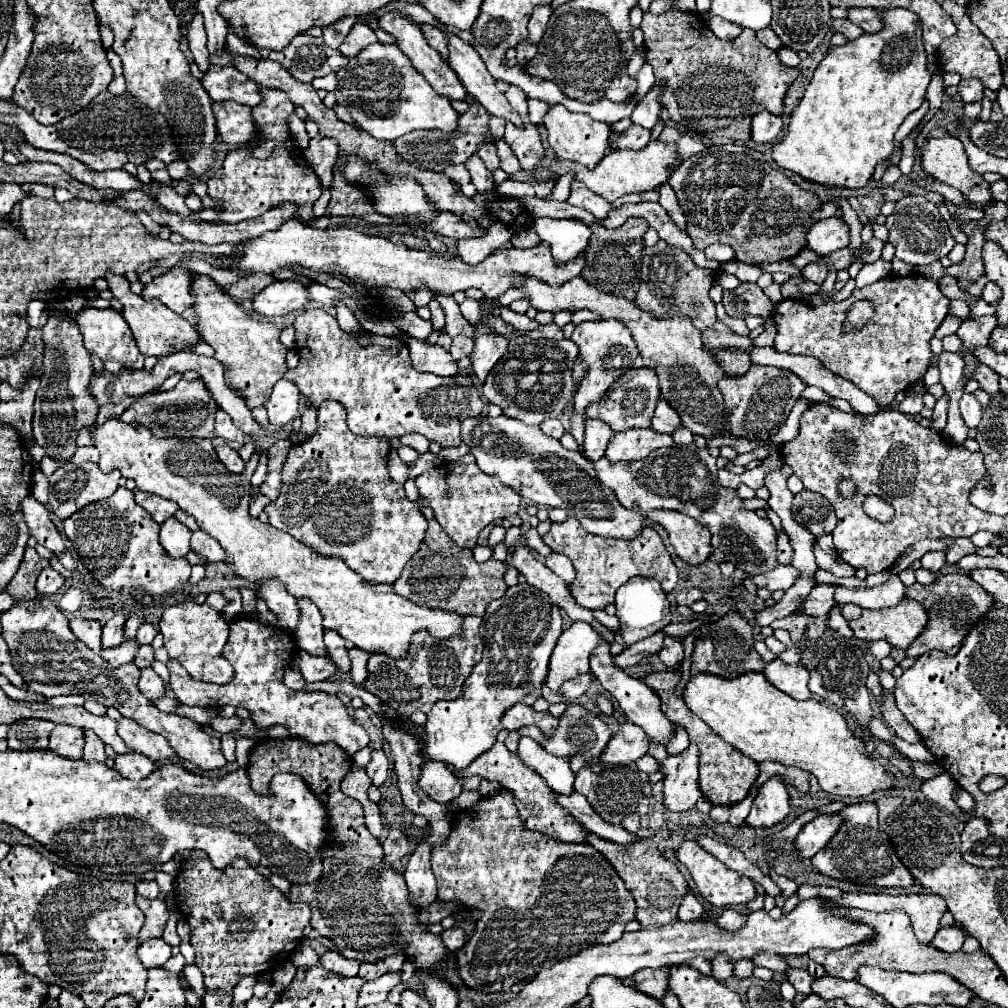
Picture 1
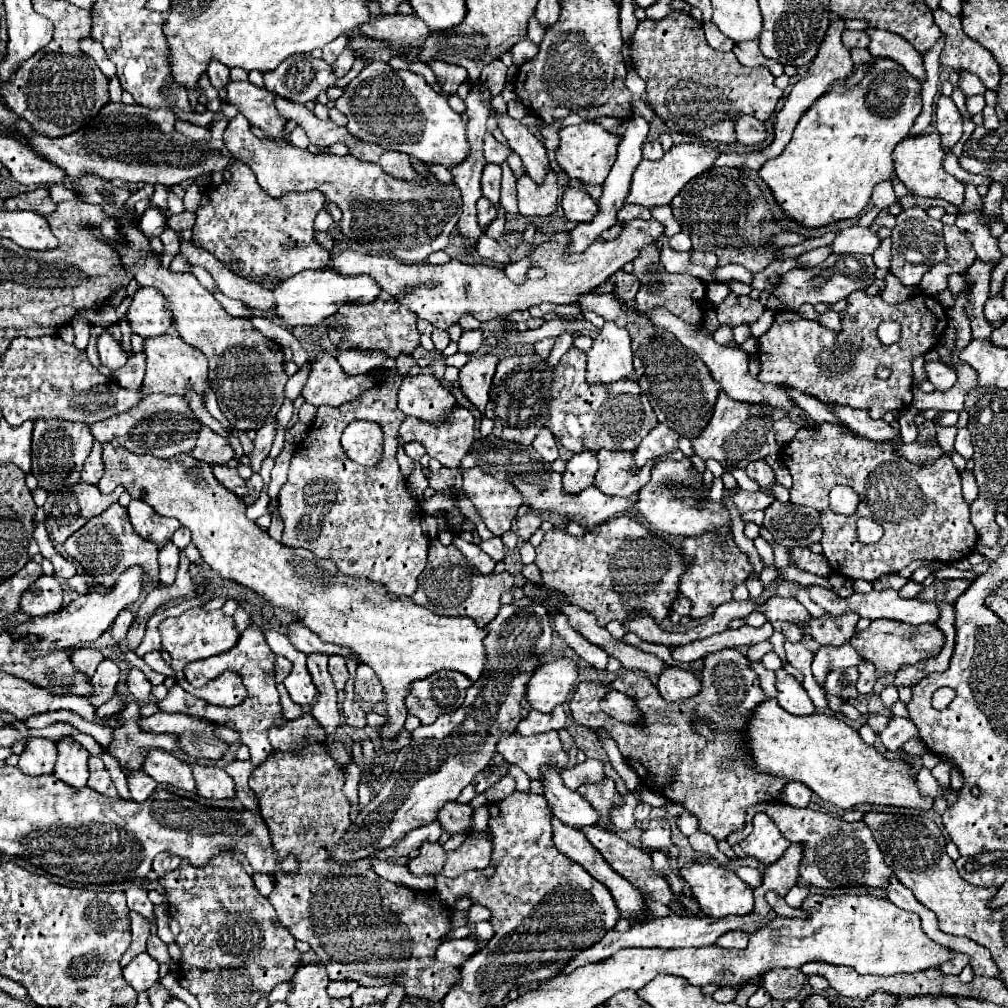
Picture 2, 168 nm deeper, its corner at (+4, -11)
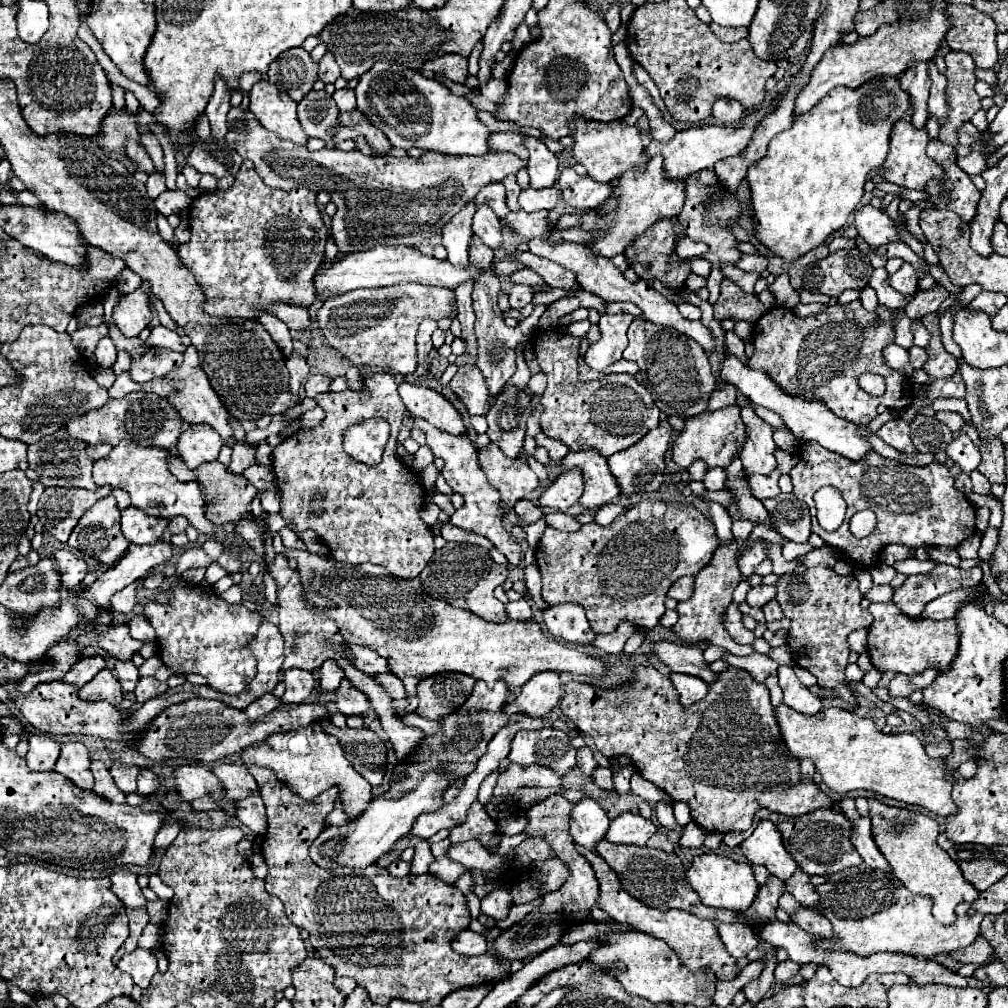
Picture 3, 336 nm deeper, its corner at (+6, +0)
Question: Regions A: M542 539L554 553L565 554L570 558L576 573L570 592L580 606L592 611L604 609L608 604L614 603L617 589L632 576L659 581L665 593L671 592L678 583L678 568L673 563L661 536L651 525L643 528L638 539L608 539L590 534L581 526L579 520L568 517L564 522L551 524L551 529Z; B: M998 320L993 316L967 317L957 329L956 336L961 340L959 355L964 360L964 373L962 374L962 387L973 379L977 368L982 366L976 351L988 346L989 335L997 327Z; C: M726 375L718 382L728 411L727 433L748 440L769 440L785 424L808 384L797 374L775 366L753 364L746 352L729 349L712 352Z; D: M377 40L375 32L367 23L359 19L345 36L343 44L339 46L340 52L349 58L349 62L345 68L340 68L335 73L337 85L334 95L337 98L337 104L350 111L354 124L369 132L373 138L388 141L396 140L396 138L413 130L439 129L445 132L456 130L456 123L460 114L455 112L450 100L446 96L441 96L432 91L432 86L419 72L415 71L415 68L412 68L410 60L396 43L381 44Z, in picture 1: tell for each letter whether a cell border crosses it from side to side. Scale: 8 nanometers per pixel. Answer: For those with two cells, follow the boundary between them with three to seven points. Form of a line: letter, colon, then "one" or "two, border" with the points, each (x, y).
A: one
B: one
C: two, border (751, 362), (742, 373), (726, 375)
D: two, border (376, 42), (370, 43), (349, 59)

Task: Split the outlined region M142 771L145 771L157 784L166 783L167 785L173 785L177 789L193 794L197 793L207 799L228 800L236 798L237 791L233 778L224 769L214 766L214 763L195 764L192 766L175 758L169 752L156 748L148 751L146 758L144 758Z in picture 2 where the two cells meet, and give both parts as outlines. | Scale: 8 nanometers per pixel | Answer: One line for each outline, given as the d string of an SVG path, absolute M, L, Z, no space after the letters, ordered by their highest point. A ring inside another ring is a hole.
M156 748L148 751L142 771L157 784L173 785L177 789L198 794L198 784L192 773L192 765L180 761L167 751Z
M214 763L195 764L192 773L198 784L198 795L213 800L228 800L236 798L236 785L233 778Z

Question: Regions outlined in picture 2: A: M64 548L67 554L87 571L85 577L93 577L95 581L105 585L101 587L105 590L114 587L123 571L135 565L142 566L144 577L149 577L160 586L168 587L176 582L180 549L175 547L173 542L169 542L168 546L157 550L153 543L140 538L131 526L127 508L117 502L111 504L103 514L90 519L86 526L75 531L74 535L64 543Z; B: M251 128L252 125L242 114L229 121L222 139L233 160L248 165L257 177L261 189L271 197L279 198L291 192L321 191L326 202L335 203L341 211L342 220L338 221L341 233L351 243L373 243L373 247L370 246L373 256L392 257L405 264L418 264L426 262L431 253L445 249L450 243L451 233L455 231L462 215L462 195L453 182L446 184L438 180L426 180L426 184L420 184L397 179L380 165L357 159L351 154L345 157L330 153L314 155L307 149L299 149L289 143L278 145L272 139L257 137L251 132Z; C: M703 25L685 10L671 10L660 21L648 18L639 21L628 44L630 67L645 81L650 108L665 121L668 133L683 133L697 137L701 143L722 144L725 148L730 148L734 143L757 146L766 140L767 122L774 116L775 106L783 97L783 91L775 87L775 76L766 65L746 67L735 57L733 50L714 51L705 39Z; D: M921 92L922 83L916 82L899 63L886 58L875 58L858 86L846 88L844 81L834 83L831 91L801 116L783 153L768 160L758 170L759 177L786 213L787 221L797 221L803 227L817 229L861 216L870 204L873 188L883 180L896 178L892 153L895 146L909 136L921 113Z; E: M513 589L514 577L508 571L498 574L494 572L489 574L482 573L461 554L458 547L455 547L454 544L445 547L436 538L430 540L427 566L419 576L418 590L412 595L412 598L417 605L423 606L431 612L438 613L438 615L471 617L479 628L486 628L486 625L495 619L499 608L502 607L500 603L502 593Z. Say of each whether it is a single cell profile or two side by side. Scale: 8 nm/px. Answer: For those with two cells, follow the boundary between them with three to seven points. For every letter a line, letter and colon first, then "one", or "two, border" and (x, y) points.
A: two, border (158, 550), (158, 566), (157, 582)
B: one
C: two, border (766, 123), (750, 114), (742, 114), (733, 124), (736, 142)
D: one
E: one

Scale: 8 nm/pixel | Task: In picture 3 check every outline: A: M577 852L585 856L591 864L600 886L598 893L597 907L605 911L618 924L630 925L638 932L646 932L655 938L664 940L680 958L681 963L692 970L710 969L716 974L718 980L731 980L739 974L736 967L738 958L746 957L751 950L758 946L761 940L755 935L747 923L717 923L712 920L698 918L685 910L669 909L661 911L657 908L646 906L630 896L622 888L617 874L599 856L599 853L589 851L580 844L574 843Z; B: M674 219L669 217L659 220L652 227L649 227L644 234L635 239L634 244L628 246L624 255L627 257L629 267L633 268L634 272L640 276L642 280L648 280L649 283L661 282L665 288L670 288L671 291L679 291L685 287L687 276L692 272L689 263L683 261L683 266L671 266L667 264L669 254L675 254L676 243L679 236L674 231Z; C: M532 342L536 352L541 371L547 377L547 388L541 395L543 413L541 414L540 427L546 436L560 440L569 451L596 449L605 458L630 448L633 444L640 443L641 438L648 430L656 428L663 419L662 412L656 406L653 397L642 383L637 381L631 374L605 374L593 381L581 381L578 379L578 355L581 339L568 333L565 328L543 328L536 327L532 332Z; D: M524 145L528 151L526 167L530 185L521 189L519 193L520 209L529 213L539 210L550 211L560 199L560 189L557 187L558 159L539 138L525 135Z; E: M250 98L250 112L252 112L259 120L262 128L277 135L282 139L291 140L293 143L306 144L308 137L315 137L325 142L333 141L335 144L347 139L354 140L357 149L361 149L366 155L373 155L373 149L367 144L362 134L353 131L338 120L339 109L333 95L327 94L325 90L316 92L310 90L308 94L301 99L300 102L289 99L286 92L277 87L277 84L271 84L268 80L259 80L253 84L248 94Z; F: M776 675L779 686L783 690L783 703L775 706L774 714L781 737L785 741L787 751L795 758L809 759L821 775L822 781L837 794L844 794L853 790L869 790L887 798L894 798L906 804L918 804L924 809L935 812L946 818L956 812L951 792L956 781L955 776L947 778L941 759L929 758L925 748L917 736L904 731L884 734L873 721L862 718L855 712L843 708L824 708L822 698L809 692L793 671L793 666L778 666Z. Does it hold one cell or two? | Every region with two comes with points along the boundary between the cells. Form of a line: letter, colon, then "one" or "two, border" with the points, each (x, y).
A: two, border (717, 923), (715, 927), (724, 947), (736, 959)
B: one
C: one
D: two, border (530, 185), (537, 189), (551, 185), (556, 186)
E: two, border (298, 103), (295, 109), (298, 124), (307, 137)
F: two, border (783, 703), (799, 712), (809, 714), (816, 713), (824, 708)

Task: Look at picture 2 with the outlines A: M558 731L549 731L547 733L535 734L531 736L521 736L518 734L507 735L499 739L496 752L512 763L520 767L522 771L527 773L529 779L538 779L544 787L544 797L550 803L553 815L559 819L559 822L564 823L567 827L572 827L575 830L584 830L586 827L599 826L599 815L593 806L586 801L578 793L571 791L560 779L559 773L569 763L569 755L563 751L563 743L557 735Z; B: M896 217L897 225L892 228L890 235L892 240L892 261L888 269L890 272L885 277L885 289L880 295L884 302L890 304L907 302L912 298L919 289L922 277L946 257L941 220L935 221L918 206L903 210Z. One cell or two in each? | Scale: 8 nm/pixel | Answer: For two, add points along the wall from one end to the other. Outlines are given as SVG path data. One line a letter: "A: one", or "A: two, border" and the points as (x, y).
A: two, border (561, 769), (556, 766), (546, 766), (541, 771), (540, 780)
B: two, border (889, 272), (904, 285), (912, 286), (916, 289)

